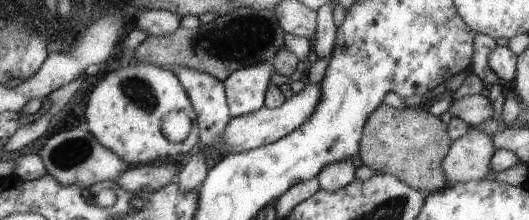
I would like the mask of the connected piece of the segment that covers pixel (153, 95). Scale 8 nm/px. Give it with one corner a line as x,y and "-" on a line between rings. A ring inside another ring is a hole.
135,62
127,64
121,70
111,72
103,82
93,86
86,111
84,127
91,131
104,147
116,152
129,165
144,165
147,163
159,163
160,161
175,160
179,154
187,154
197,142
198,122
195,122
195,111
190,103
189,94
182,87
177,74
168,68
-
182,110
190,118
191,128
187,138
181,142
169,142
162,133
161,125
163,117
169,111

